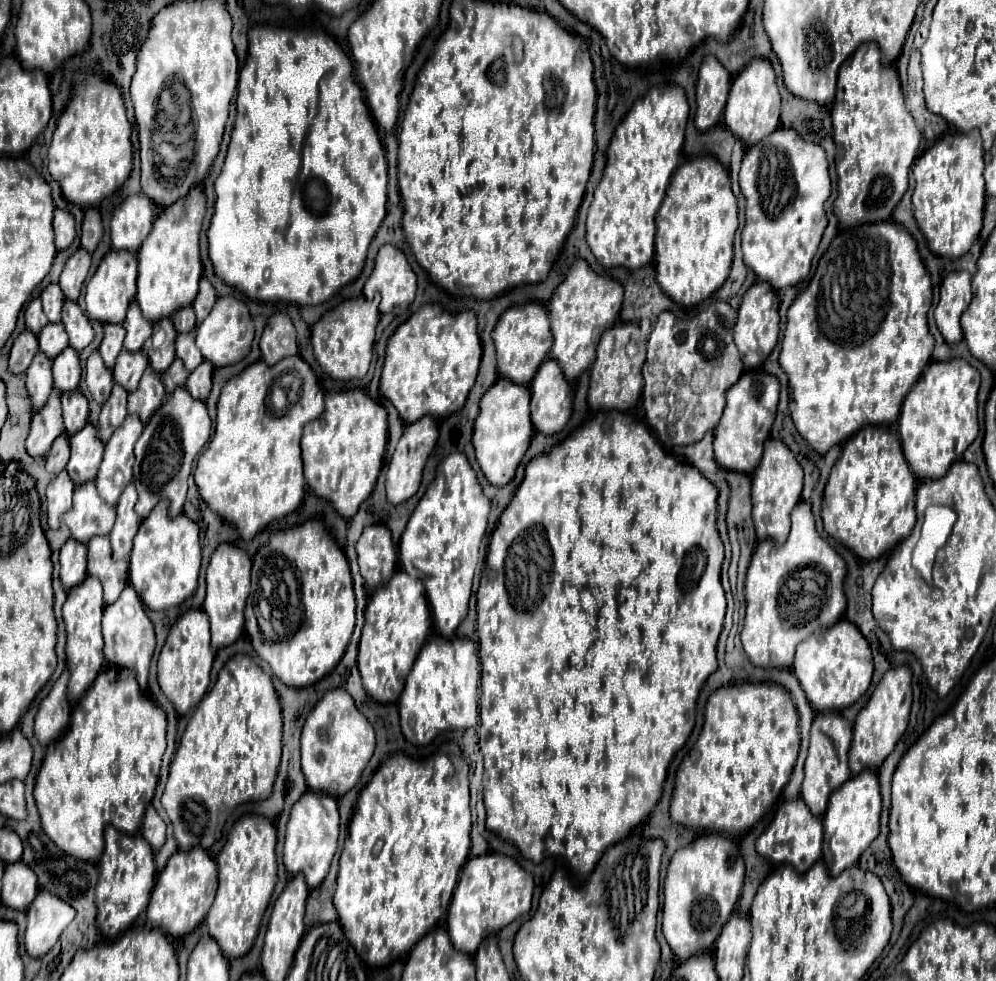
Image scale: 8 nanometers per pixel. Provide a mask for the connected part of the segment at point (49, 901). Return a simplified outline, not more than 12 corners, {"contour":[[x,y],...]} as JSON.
{"contour":[[39,890],[27,908],[25,948],[47,954],[75,918],[73,906]]}

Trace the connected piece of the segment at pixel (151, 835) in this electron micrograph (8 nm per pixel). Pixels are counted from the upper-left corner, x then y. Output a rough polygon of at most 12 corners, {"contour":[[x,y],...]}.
{"contour":[[149,804],[143,836],[157,852],[165,844],[165,822]]}

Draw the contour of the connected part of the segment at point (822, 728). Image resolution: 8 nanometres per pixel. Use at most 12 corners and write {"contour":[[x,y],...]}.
{"contour":[[819,712],[811,726],[801,798],[823,816],[851,774],[851,724]]}

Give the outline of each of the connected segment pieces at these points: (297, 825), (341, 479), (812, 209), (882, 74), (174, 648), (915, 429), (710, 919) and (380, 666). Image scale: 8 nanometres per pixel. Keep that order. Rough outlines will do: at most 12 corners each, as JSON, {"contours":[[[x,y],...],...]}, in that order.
{"contours":[[[307,790],[291,808],[283,864],[309,888],[329,872],[337,800]],[[325,396],[303,428],[309,488],[355,516],[383,466],[387,412]],[[777,128],[749,146],[743,260],[807,280],[827,228],[825,150]],[[875,42],[839,68],[845,226],[889,220],[921,132]],[[199,608],[171,628],[157,680],[177,714],[207,694],[209,620]],[[931,362],[899,414],[917,478],[943,478],[977,438],[979,372]],[[705,834],[675,852],[663,936],[679,960],[713,948],[743,858]],[[397,570],[365,608],[359,672],[399,698],[433,626],[419,578]]]}

